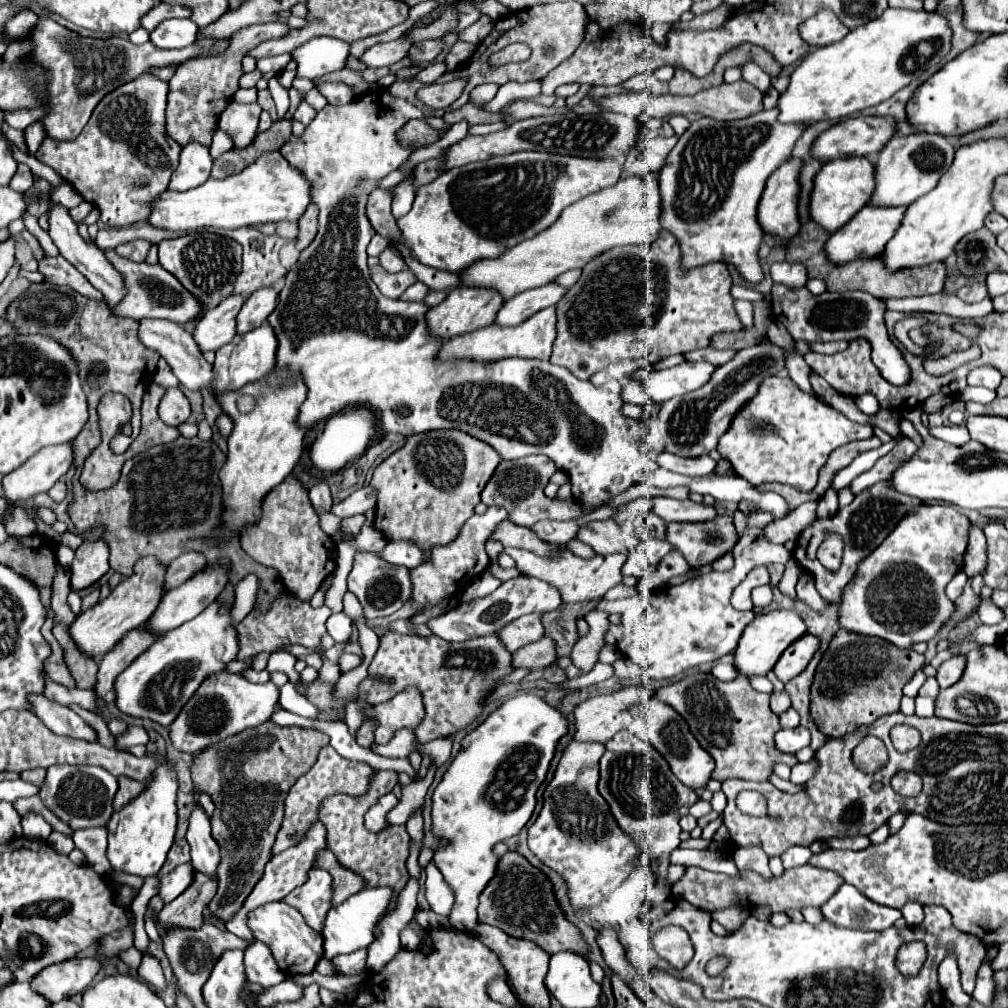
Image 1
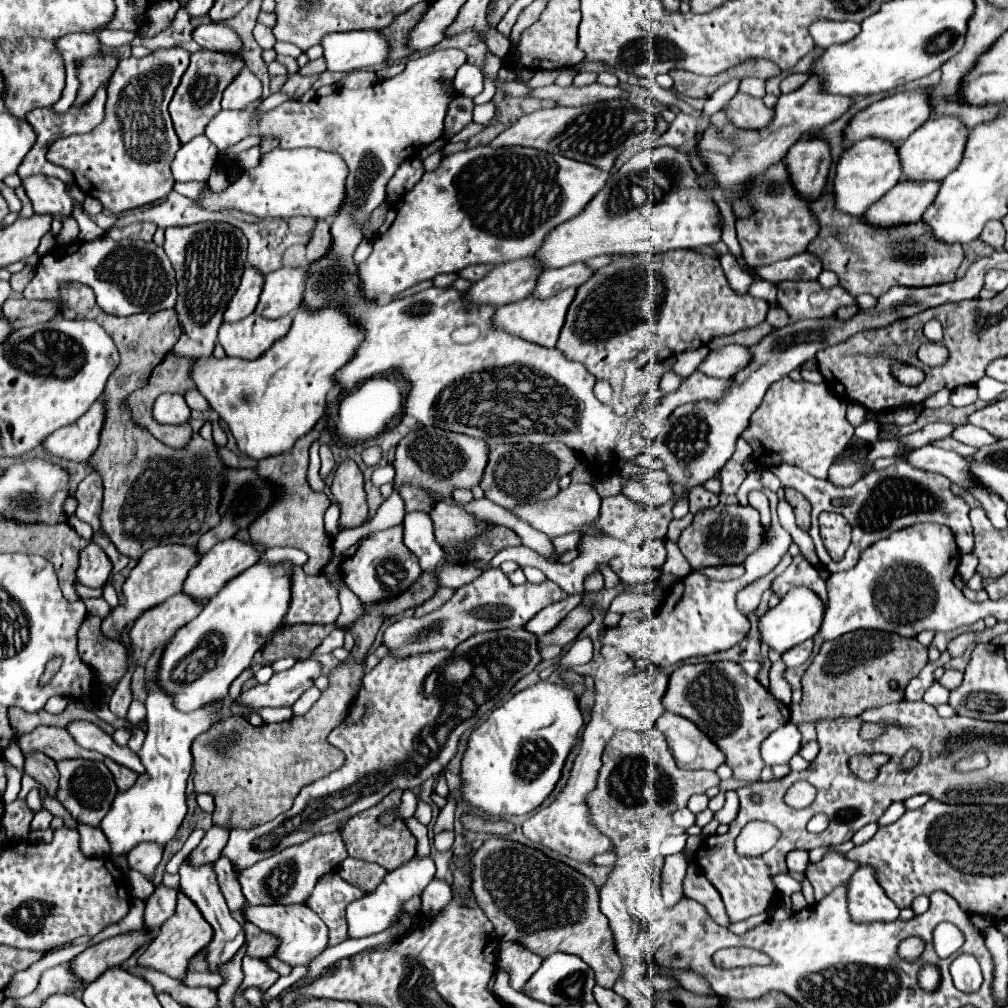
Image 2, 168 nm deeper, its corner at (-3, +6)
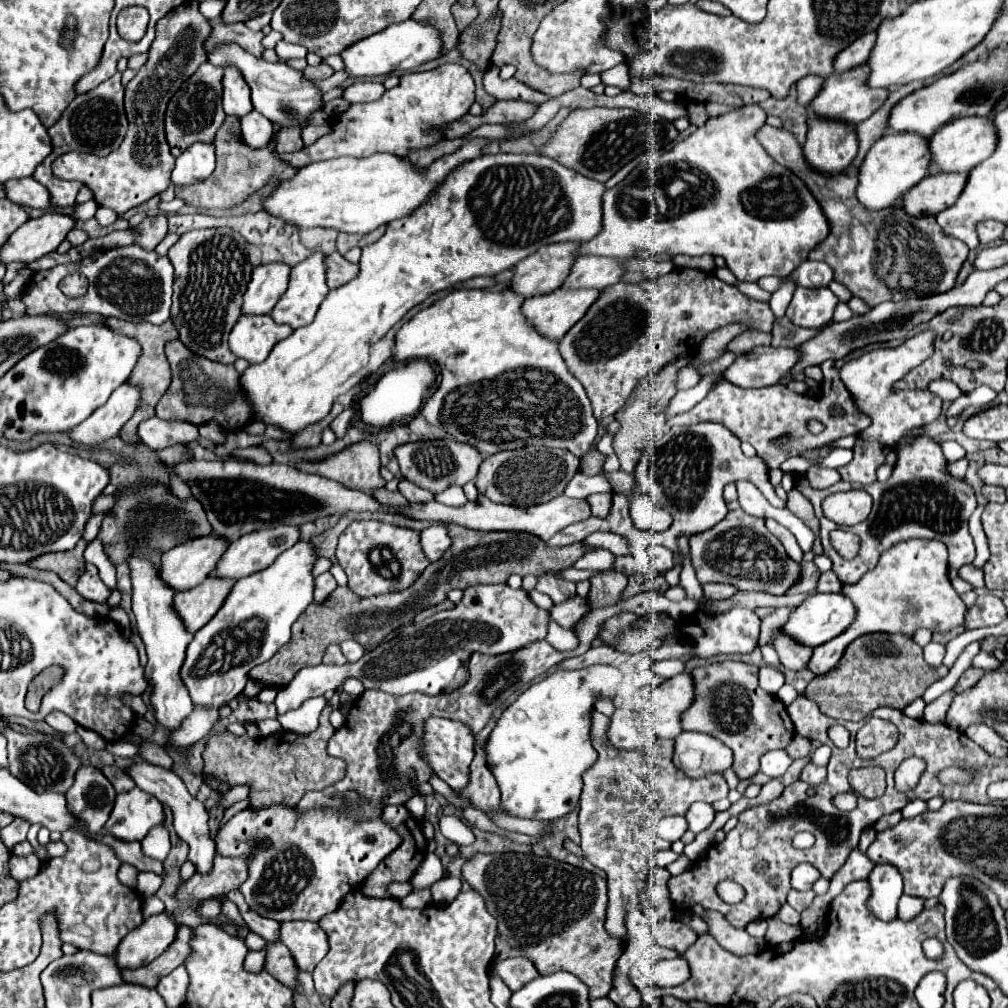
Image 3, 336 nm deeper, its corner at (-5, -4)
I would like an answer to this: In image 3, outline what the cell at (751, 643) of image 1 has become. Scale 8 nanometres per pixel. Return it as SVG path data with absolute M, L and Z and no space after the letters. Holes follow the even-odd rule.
M811 594L797 608L791 610L787 624L781 630L789 638L795 638L795 642L803 642L803 646L815 648L841 634L853 622L853 616L855 616L855 608L851 600L845 598L843 594Z

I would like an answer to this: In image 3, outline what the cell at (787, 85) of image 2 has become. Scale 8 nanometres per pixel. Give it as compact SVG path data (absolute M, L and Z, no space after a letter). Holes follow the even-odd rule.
M807 76L807 78L799 80L797 82L797 102L801 106L807 106L821 90L821 84L823 84L823 78L819 78L819 76Z

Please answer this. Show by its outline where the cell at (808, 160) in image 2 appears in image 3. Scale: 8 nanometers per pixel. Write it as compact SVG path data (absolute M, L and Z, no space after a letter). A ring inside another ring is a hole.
M811 118L803 154L819 174L843 174L857 154L855 132L841 122Z

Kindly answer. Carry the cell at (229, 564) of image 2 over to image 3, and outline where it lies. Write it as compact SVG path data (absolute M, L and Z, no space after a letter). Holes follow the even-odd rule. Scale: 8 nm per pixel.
M277 526L271 530L259 530L259 532L245 534L243 538L239 538L227 546L227 550L223 552L223 558L219 558L219 562L217 562L217 570L213 572L213 576L241 580L243 576L255 574L255 572L267 568L269 564L273 564L273 560L281 552L289 550L297 542L299 542L299 528L295 528L295 526Z

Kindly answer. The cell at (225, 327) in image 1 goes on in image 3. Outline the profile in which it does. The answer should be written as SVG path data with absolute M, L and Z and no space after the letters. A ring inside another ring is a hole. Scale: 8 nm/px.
M263 264L253 270L243 298L243 314L269 314L281 294L287 290L291 268L285 264Z

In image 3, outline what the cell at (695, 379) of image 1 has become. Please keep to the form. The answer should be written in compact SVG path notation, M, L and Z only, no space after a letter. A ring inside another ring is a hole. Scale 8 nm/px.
M757 346L749 354L741 354L735 358L735 362L729 366L727 372L723 372L725 380L739 386L739 388L763 388L777 384L783 374L791 370L791 366L797 362L797 348L773 348L773 346Z

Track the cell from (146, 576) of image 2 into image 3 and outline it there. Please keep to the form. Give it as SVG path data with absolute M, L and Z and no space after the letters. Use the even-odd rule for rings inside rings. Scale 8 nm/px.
M215 534L179 544L161 556L159 578L175 592L191 590L215 570L225 548L227 542Z

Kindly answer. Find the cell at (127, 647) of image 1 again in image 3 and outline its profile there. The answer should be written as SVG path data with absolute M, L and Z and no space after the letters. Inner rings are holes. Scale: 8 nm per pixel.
M209 576L193 590L177 592L175 612L179 614L179 618L183 618L183 622L187 624L187 630L195 634L199 628L203 628L213 618L213 614L221 608L231 586L233 586L231 580Z

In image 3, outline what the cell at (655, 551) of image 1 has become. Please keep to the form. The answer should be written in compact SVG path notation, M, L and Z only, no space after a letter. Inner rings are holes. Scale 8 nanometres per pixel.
M649 546L647 552L649 552L651 566L653 566L655 572L663 574L663 572L673 568L673 554L671 554L671 550L667 550L663 546Z

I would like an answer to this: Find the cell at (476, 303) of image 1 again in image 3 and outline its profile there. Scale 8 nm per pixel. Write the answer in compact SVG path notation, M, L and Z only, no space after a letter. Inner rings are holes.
M577 242L541 246L535 254L527 256L513 268L509 290L515 290L523 298L557 290L569 274L577 246Z

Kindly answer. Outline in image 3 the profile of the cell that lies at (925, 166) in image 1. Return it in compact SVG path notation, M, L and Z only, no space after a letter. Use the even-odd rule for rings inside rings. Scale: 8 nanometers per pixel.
M967 116L949 122L937 134L931 136L929 140L929 150L931 150L931 164L929 164L929 174L947 174L947 172L969 172L973 170L979 162L989 158L995 150L995 128L993 122L987 118L979 116Z

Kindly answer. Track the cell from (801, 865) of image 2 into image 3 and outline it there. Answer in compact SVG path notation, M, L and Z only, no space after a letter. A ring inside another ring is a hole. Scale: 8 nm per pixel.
M803 862L791 872L791 886L795 890L811 890L817 878L819 878L819 870L815 870L815 866L811 866L809 862Z

